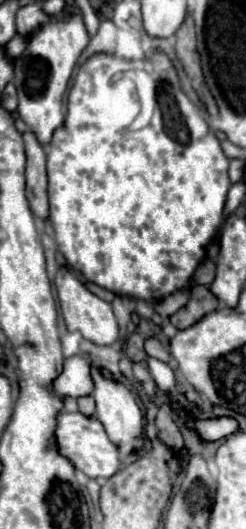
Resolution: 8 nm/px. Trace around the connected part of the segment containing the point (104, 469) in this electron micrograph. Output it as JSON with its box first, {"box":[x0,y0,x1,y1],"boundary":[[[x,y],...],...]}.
{"box":[56,412,120,478],"boundary":[[[62,412],[60,418],[56,418],[56,444],[60,454],[64,454],[64,458],[68,458],[72,466],[76,470],[82,470],[88,478],[110,478],[120,468],[120,452],[108,440],[104,426],[98,420],[82,416],[80,412]]]}

